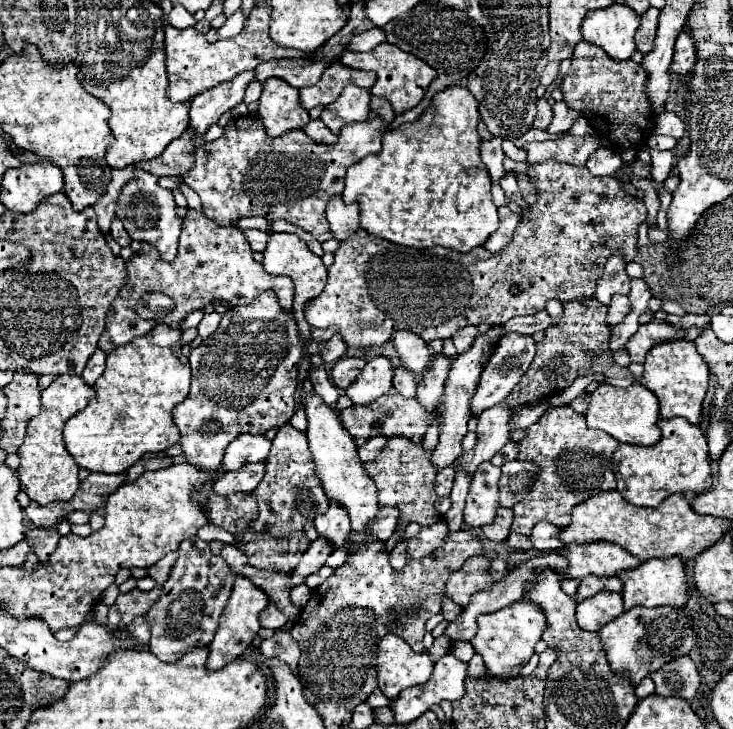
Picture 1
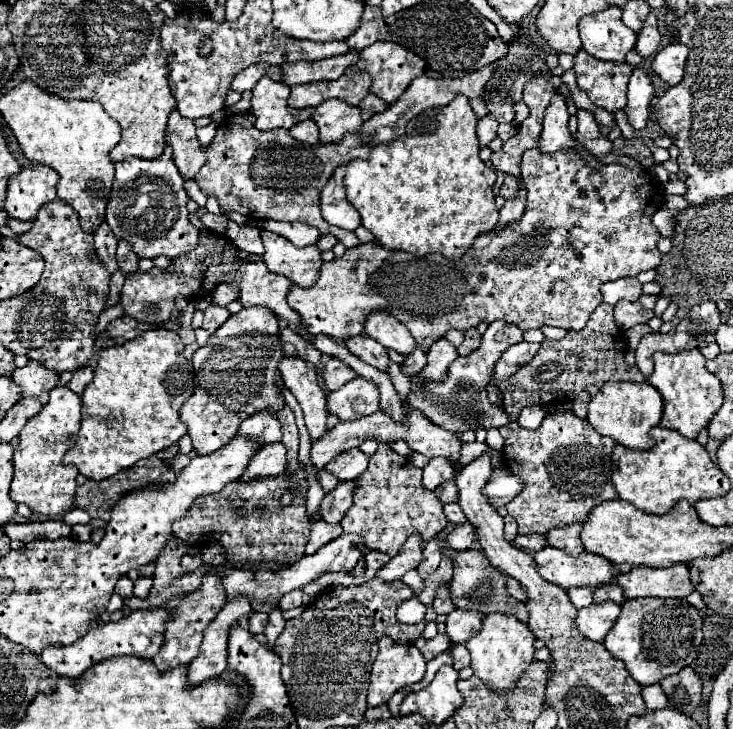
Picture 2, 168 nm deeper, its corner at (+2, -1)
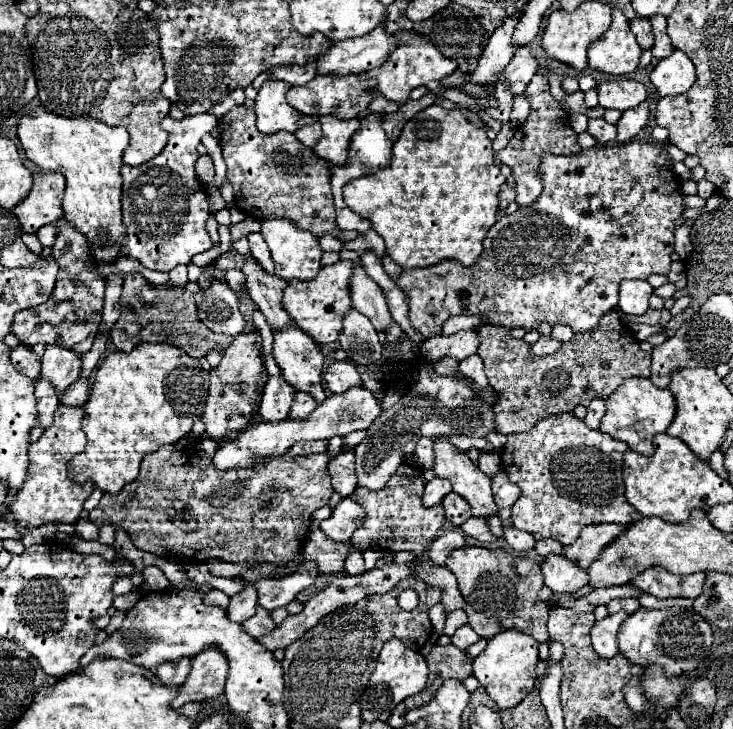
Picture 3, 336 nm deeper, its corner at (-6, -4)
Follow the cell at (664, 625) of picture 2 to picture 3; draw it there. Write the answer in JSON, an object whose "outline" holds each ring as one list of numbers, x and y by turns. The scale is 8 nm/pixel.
{"outline":[[641,607,625,619,619,629,619,649,635,665,661,665,669,677,697,669,713,645,711,625,693,609,645,609]]}

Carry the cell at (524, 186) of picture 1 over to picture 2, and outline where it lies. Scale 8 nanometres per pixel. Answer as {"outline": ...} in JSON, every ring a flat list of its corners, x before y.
{"outline":[[505,176,505,182,503,182,499,194,503,198,513,198,515,194,519,194,519,180,515,176]]}

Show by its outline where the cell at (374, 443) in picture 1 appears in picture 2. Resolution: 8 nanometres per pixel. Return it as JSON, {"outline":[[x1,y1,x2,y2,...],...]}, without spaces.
{"outline":[[351,448,343,454,339,454,335,460,331,460,325,470,331,472,339,480,353,480,357,478,369,464,369,456,361,452,359,448]]}

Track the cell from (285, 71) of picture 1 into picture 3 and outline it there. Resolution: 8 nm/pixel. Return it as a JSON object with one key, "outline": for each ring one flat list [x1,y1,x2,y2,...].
{"outline":[[383,25,375,27,369,35,337,41,327,55,317,59,319,75,349,75,349,73,363,73,367,69,379,67,391,47,395,47,399,39,395,35,385,33]]}

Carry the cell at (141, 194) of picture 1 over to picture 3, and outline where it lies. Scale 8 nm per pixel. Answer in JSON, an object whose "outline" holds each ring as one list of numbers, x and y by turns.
{"outline":[[209,113,183,117,181,121,165,117,161,121,161,127,169,133,169,141,167,141,163,153,159,153,157,157,153,157,151,161,147,161,139,167,131,167,131,165,121,167,121,175,123,175,123,223,127,227,127,245,125,245,123,253,137,259,147,269,167,273,175,265,189,265,193,255,203,253,203,251,213,247,209,233,205,229,205,223,211,217,209,201,207,201,207,193,203,191,203,185,199,183,199,179,195,175,195,161,199,157,197,145,201,143,201,137,205,133,211,133,217,127,217,119]]}

